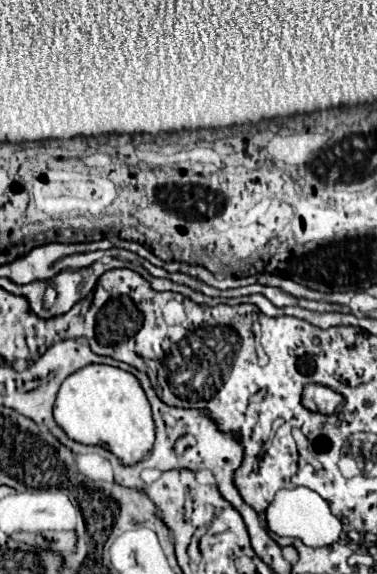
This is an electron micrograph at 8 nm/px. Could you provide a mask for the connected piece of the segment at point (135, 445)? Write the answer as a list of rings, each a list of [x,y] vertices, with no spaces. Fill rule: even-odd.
[[[87,364],[69,374],[57,392],[53,416],[69,438],[81,444],[101,444],[123,464],[137,464],[155,442],[151,406],[139,380],[115,366]]]

